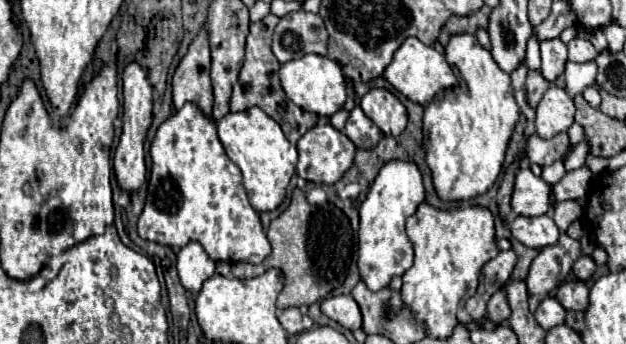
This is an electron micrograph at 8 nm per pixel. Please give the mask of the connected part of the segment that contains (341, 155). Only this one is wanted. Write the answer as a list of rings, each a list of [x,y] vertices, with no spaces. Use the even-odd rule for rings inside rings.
[[[329,122],[317,124],[311,130],[307,130],[307,134],[299,138],[297,150],[299,150],[297,174],[315,184],[335,184],[351,168],[355,158],[353,142],[343,132],[333,128]]]

